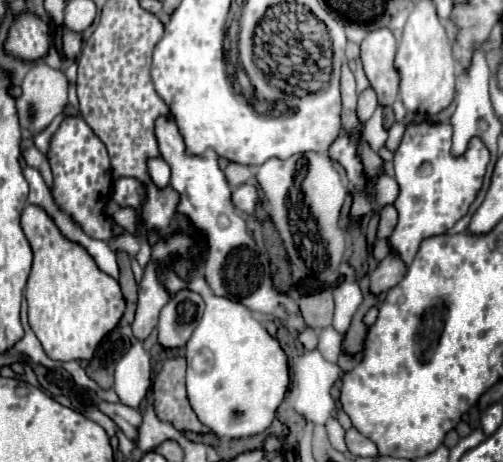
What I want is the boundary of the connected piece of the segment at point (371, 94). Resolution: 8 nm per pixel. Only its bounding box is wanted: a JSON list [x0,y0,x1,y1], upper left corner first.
[356,88,378,126]

